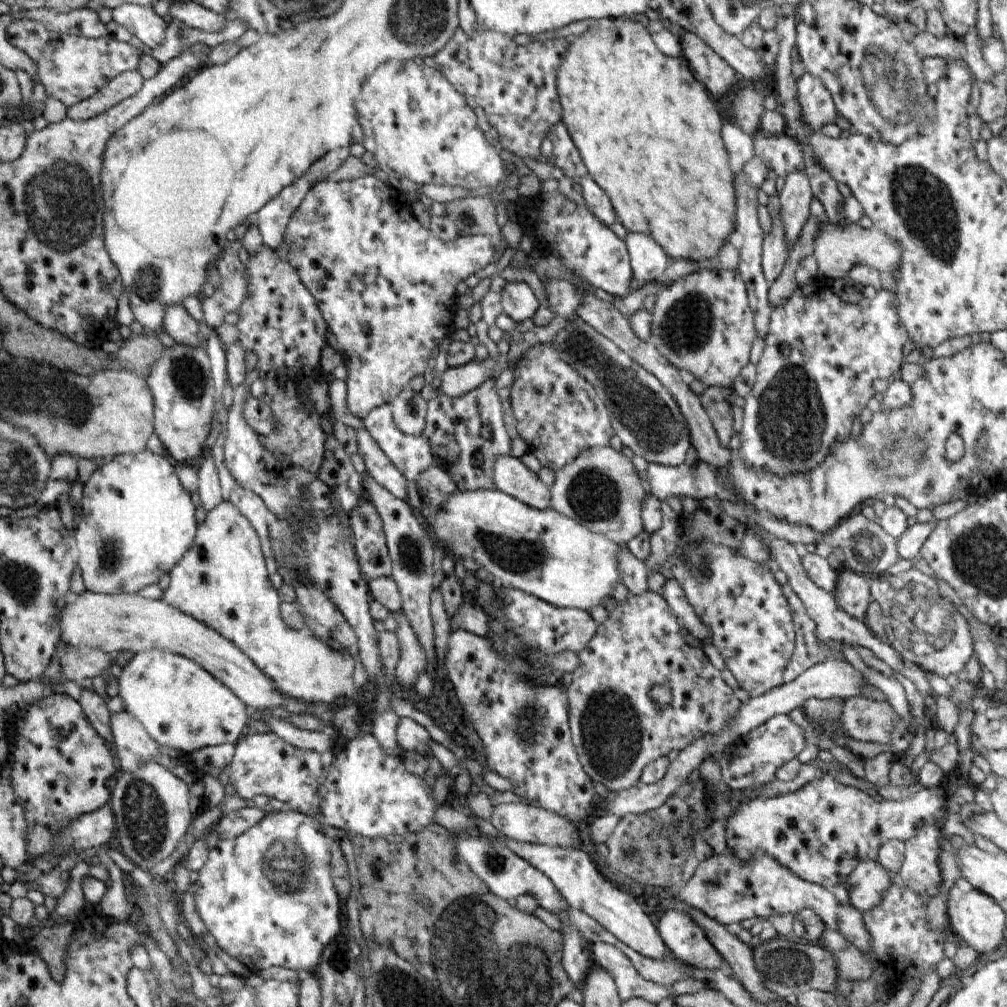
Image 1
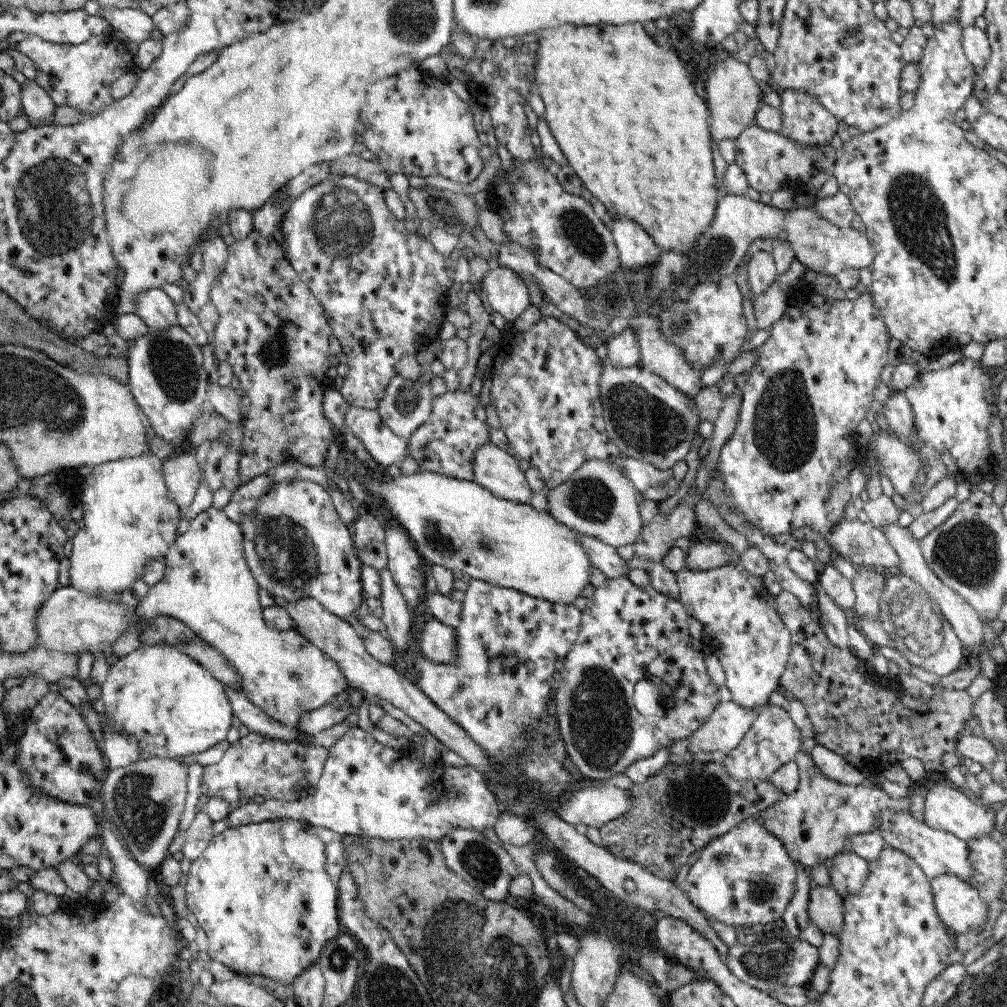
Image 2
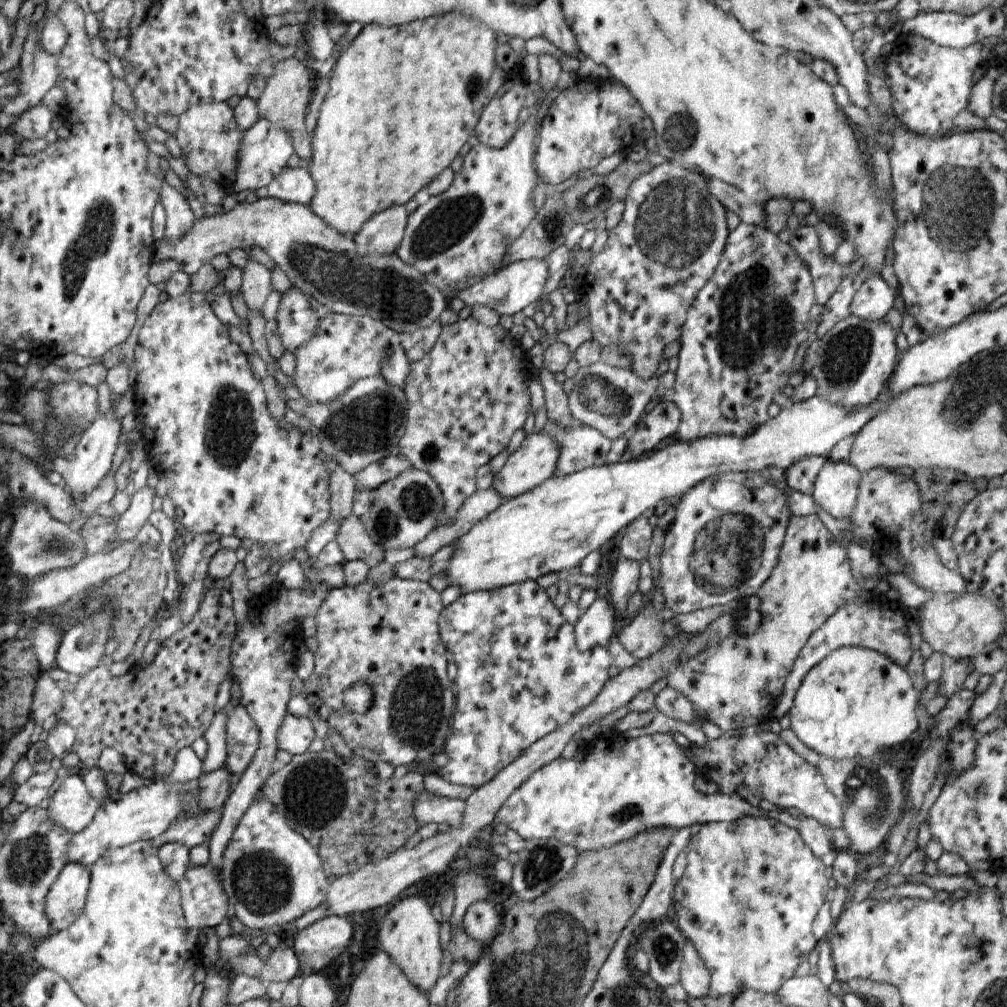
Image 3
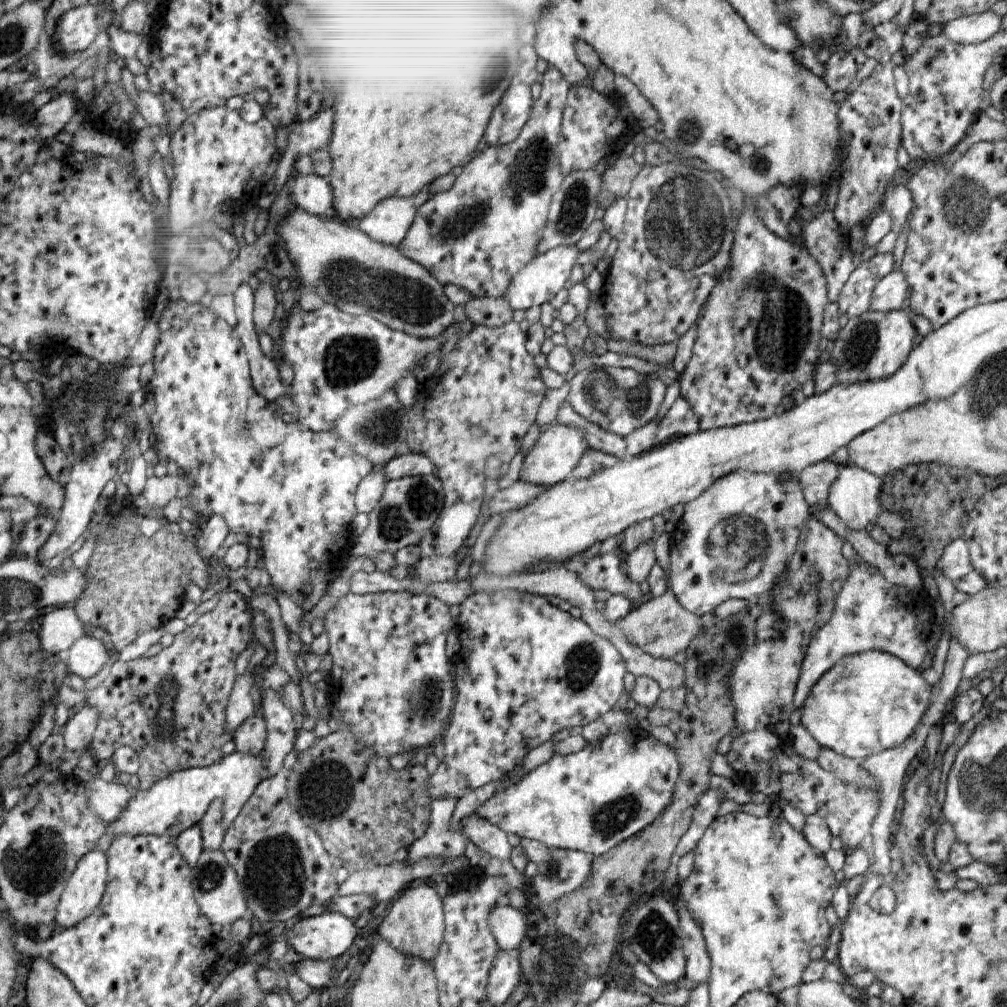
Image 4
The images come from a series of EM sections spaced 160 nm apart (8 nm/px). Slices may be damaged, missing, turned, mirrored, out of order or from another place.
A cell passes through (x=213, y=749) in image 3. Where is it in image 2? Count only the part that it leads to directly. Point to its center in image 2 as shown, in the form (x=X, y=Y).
(x=814, y=823)

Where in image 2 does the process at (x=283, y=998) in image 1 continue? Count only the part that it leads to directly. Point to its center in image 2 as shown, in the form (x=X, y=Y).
(x=249, y=996)

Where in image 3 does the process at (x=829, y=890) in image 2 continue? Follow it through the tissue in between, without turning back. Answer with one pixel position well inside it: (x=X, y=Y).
(x=205, y=905)

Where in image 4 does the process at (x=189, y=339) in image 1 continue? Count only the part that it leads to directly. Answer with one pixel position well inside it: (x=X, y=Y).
(x=891, y=294)

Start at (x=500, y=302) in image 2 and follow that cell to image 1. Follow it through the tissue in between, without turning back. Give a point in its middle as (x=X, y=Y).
(x=519, y=304)

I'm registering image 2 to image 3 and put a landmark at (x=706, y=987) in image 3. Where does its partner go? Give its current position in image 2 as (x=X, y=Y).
(x=300, y=987)

